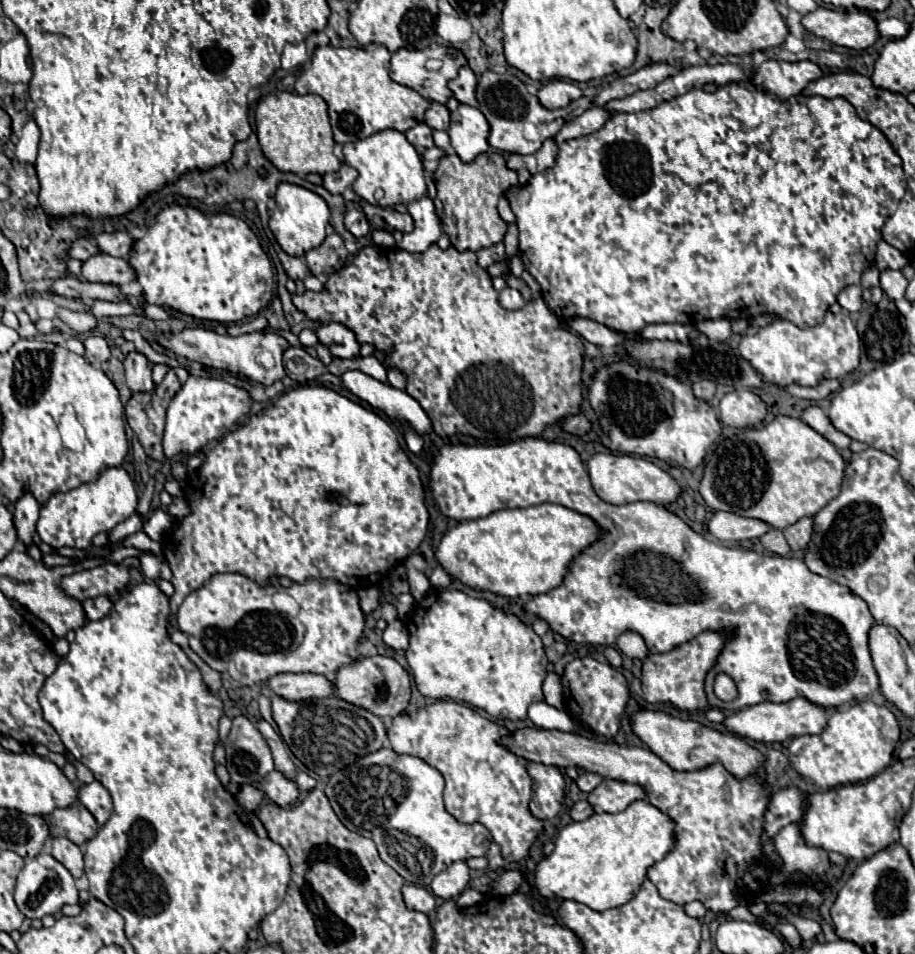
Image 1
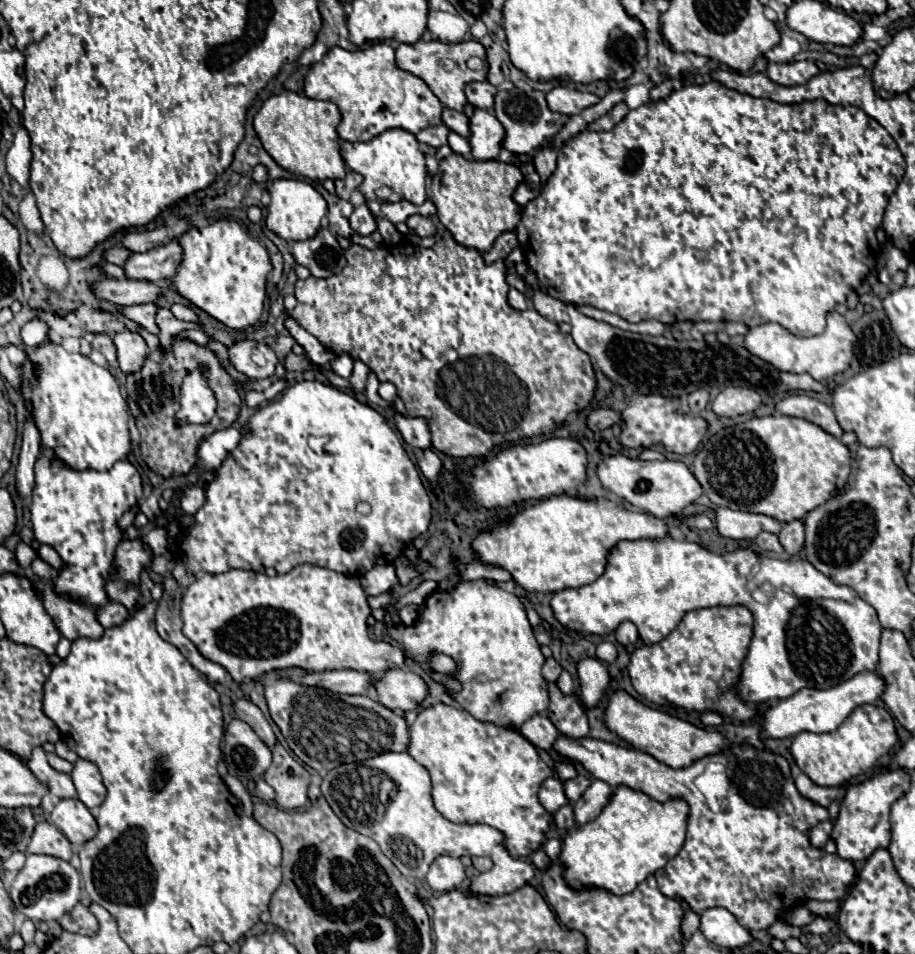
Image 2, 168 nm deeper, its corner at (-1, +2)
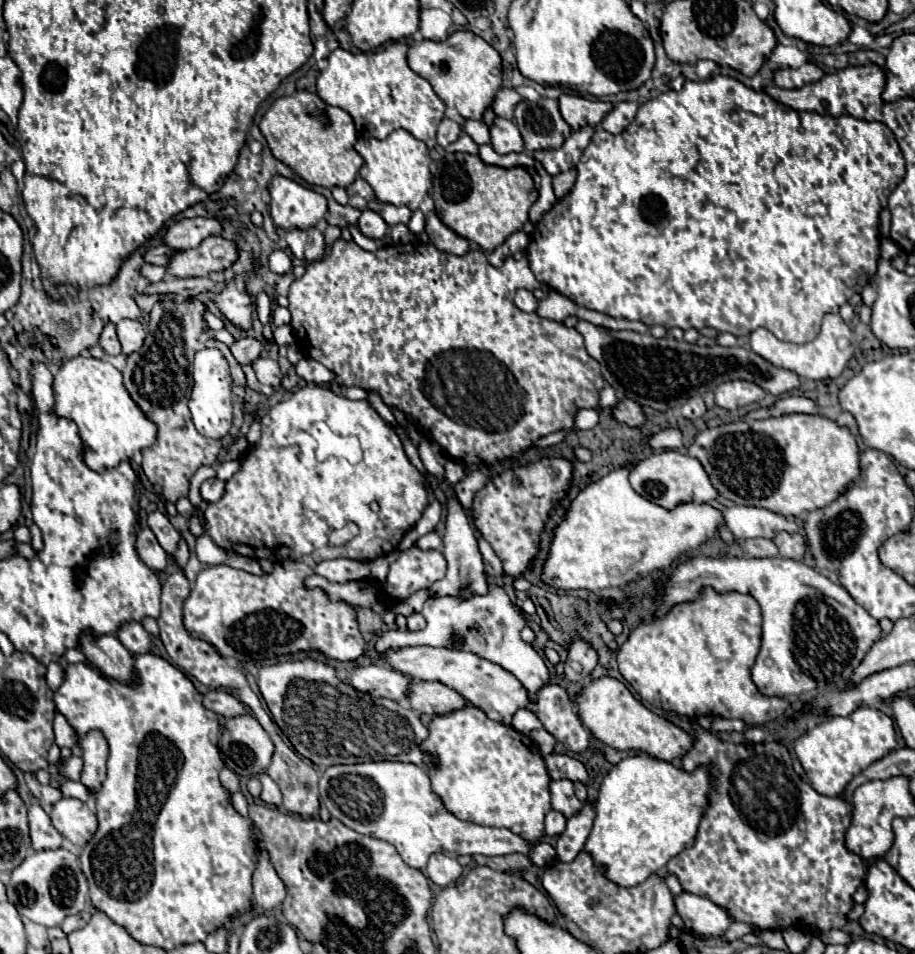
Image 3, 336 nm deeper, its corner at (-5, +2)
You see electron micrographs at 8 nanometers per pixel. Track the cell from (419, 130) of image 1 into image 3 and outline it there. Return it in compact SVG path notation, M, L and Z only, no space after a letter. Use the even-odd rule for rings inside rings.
M444 118L444 120L440 122L440 126L438 126L436 140L438 140L438 144L440 144L442 148L446 148L448 144L452 144L452 142L456 142L456 140L458 140L460 132L462 132L460 124L456 124L454 120L448 120L448 118Z

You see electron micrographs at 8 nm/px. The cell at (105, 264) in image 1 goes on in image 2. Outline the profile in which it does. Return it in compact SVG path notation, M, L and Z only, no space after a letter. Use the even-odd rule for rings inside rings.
M178 240L164 244L160 248L148 250L144 254L134 254L126 264L126 276L136 280L168 280L176 274L182 260L182 246Z

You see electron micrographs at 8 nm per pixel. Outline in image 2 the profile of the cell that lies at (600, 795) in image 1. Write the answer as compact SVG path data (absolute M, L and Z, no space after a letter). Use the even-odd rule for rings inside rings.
M594 780L588 790L582 794L582 798L578 802L574 802L574 822L576 826L584 826L586 822L594 820L600 810L608 804L610 796L612 796L614 788L608 786L602 780Z

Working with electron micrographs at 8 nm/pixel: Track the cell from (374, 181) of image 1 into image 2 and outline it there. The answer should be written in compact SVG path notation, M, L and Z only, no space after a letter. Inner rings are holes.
M386 130L370 142L342 142L342 156L348 168L364 176L360 192L366 200L377 200L375 192L382 186L392 190L390 200L394 202L408 200L412 204L422 204L426 200L426 162L414 134L406 130Z

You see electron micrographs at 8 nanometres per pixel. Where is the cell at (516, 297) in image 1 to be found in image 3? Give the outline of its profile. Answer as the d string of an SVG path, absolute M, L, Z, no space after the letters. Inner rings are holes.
M518 290L518 292L516 292L516 298L514 298L514 304L516 304L522 312L534 312L536 306L538 306L534 294L528 292L528 290Z

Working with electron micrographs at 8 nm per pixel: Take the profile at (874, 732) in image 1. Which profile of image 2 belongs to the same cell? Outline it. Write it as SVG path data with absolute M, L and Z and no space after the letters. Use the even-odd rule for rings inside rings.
M864 704L858 706L836 732L828 734L814 734L814 732L800 732L792 740L792 756L798 768L818 786L838 786L858 774L872 770L872 766L886 756L896 744L896 728L890 712L886 708Z

